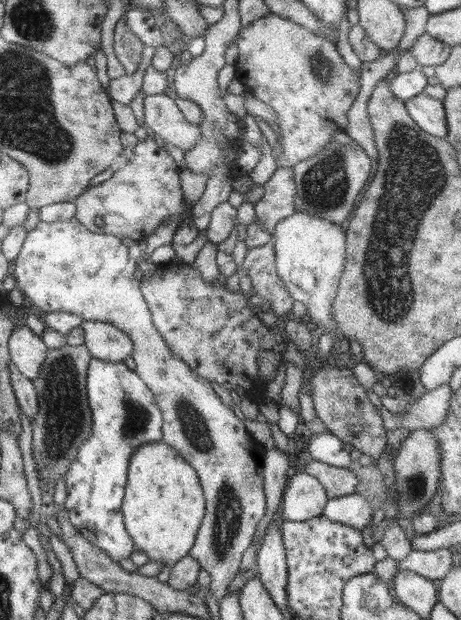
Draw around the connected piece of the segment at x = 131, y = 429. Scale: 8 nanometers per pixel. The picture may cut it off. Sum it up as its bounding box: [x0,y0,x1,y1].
[65,358,162,562]

